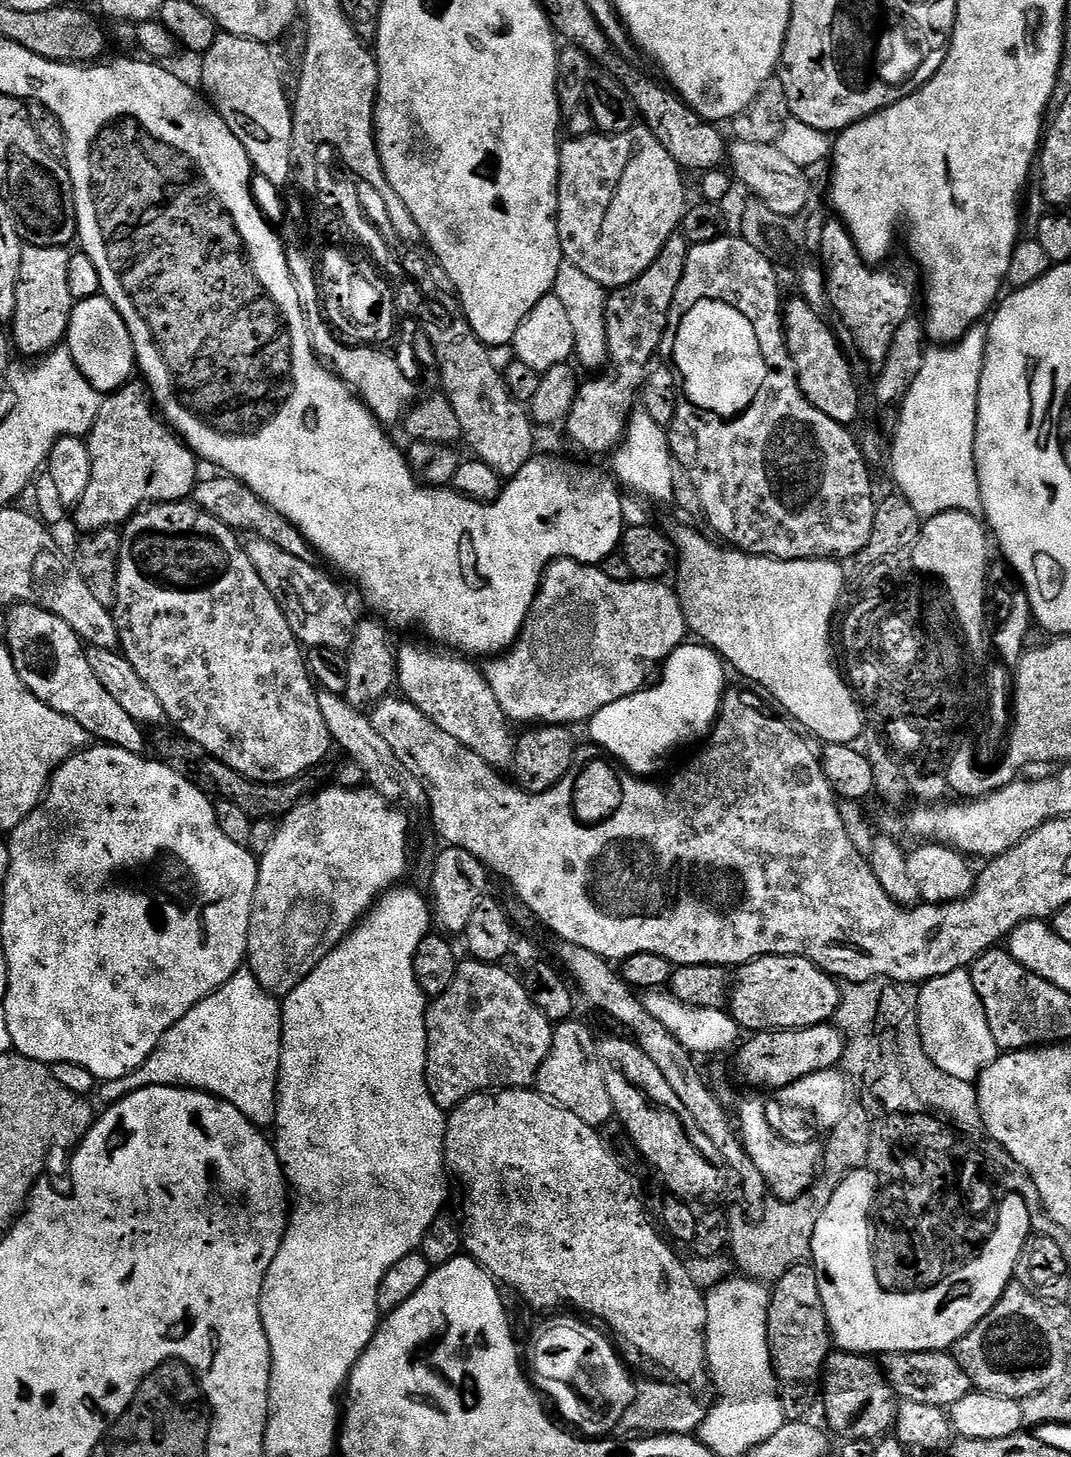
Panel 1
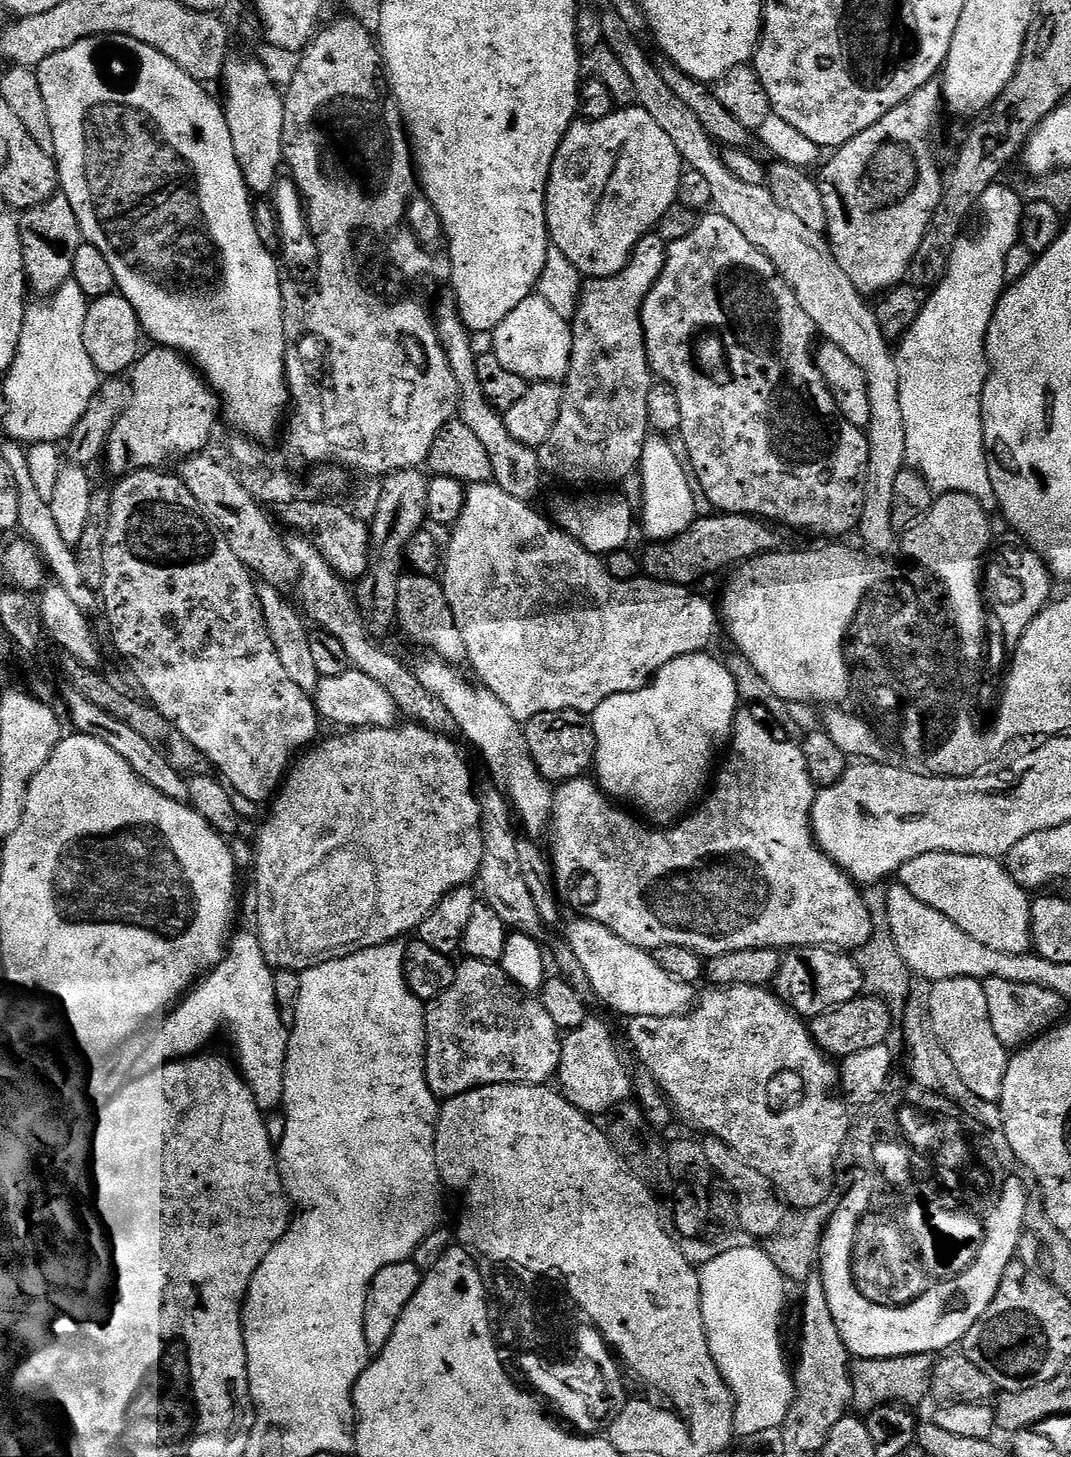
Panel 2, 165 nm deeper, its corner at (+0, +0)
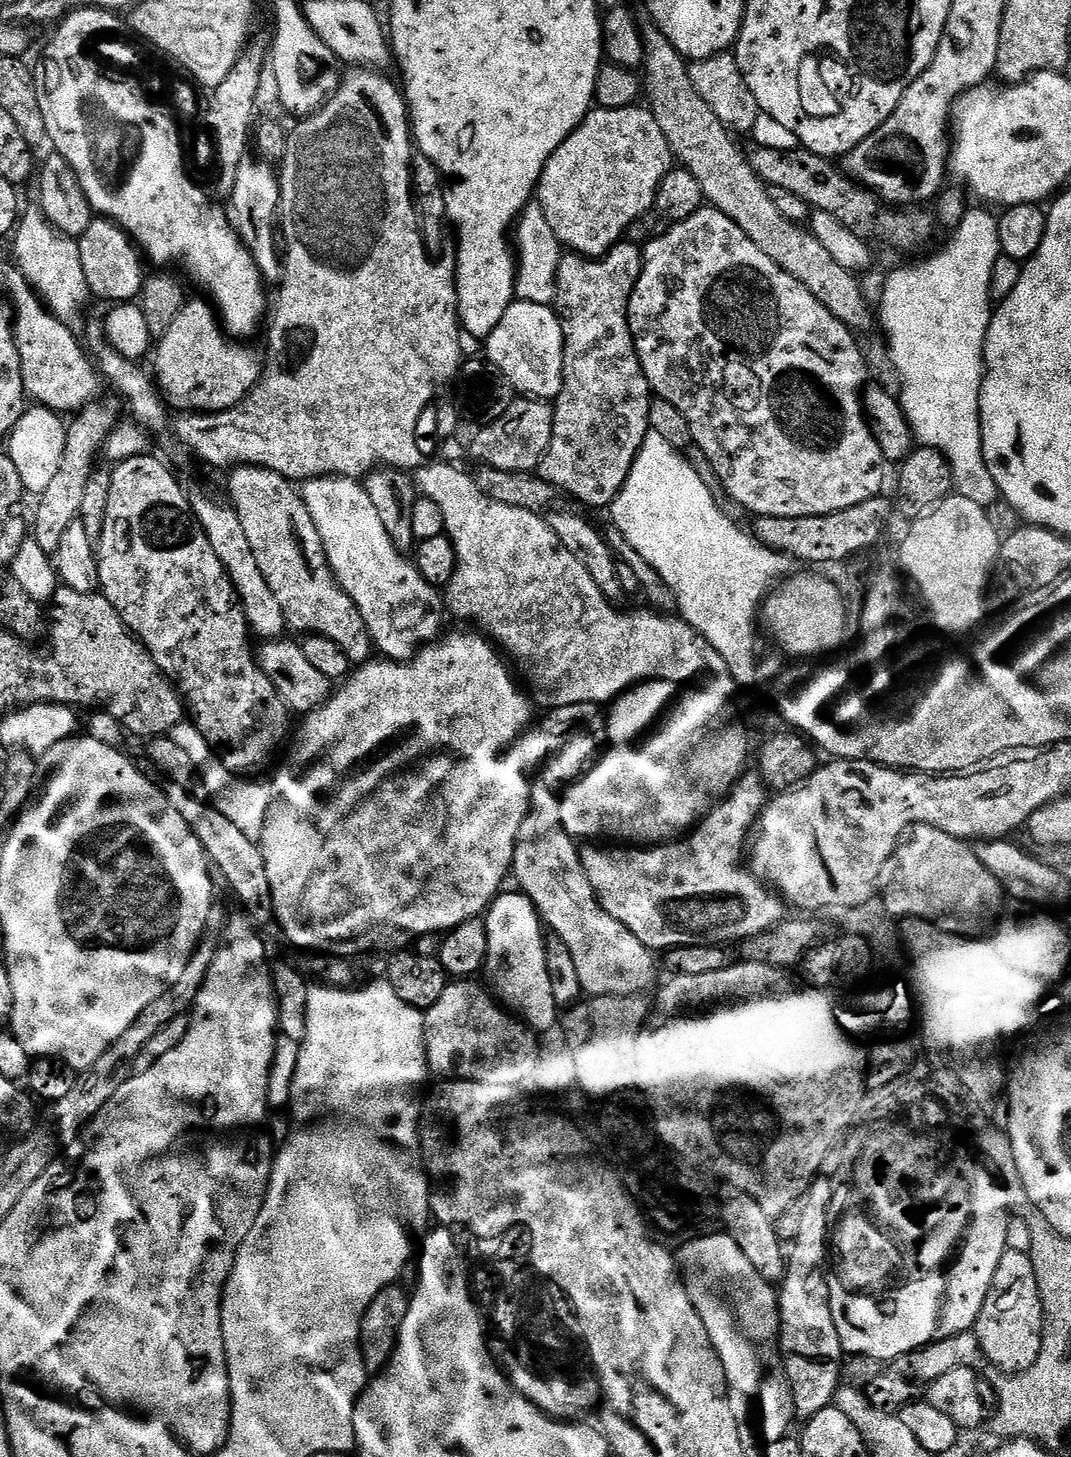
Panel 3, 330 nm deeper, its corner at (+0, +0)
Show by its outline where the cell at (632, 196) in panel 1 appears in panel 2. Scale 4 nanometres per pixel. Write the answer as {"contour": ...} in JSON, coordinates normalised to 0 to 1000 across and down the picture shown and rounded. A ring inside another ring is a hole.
{"contour":[[[583,73],[557,82],[539,82],[517,106],[510,130],[510,155],[514,170],[525,172],[542,190],[570,191],[586,182],[598,164],[612,157],[618,147],[631,139],[637,111],[618,86],[597,73]]]}

